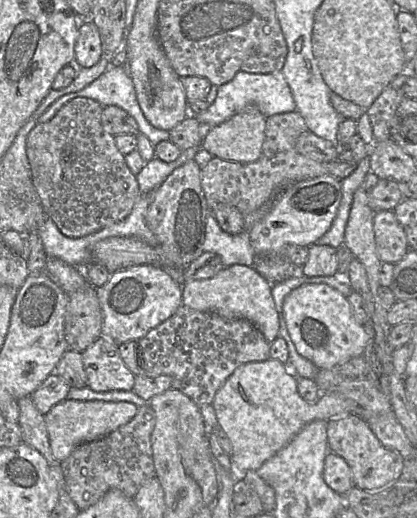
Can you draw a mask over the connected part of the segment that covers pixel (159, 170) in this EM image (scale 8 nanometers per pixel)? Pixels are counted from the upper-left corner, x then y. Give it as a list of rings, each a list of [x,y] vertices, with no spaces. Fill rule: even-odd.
[[[201,145],[182,150],[179,157],[172,162],[164,162],[158,157],[153,157],[146,162],[141,171],[136,175],[141,193],[154,191],[169,174],[188,160],[193,160]]]

